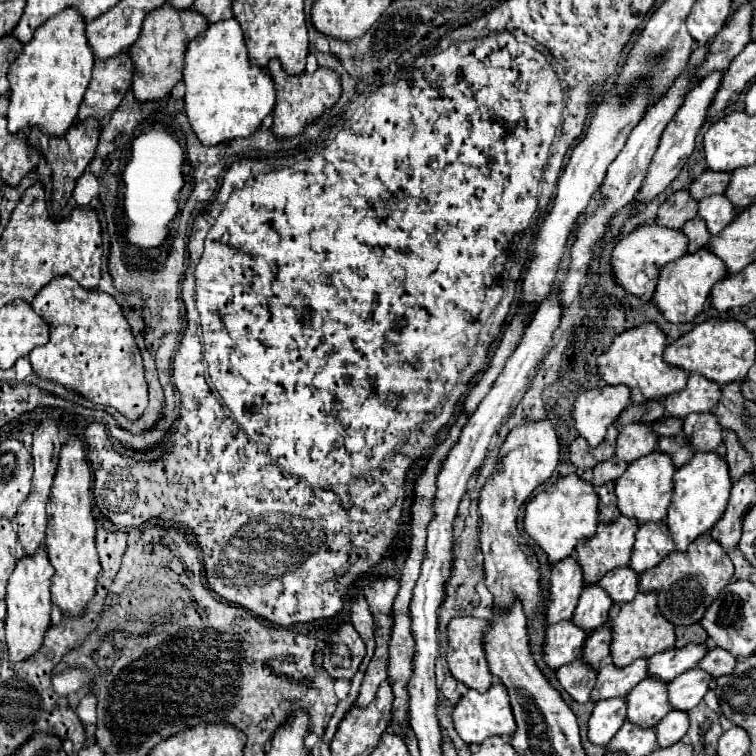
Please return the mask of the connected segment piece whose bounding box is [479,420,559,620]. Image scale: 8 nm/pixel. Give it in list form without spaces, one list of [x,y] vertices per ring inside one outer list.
[[[549,420],[517,426],[509,432],[505,444],[499,450],[497,472],[487,480],[479,498],[481,512],[481,552],[485,556],[485,584],[495,596],[493,606],[499,614],[509,612],[515,602],[523,604],[527,620],[533,620],[543,604],[543,586],[539,560],[533,548],[517,530],[517,514],[531,492],[543,484],[559,462],[559,440]]]

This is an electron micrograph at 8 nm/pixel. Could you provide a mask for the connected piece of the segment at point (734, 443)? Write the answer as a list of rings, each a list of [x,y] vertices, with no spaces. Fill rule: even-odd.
[[[727,430],[727,436],[725,436],[725,448],[727,448],[727,462],[729,462],[729,472],[731,472],[731,478],[737,480],[741,478],[743,474],[751,472],[751,456],[749,452],[739,444],[739,438],[733,430]]]

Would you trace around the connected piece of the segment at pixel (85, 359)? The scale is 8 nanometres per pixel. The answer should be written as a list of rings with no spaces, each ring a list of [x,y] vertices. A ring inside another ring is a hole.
[[[57,276],[35,296],[33,310],[49,324],[49,342],[29,354],[41,378],[77,390],[87,400],[113,406],[135,420],[147,408],[147,380],[135,334],[117,300],[99,290],[85,290],[71,276]]]

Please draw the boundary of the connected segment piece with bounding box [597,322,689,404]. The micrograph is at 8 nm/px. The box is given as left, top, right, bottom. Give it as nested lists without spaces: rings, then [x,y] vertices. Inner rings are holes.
[[[645,322],[637,328],[625,330],[613,340],[609,350],[597,358],[599,374],[607,384],[627,384],[631,388],[631,402],[641,404],[647,400],[659,400],[673,392],[679,392],[689,378],[689,372],[681,368],[671,368],[663,360],[663,350],[667,346],[665,332],[655,322]]]

